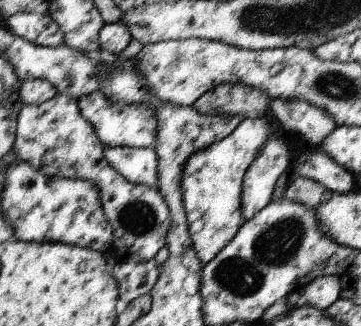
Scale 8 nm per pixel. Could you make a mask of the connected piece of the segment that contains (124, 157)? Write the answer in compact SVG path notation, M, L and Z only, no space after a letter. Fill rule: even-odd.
M104 146L105 158L109 164L136 185L158 188L158 156L153 147Z

